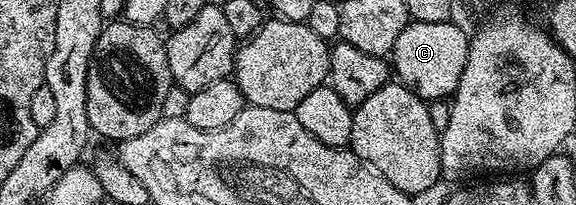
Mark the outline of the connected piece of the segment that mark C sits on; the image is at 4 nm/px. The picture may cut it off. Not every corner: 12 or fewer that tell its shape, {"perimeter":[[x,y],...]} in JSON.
{"perimeter":[[408,22],[393,45],[398,82],[420,99],[454,96],[468,32]]}

